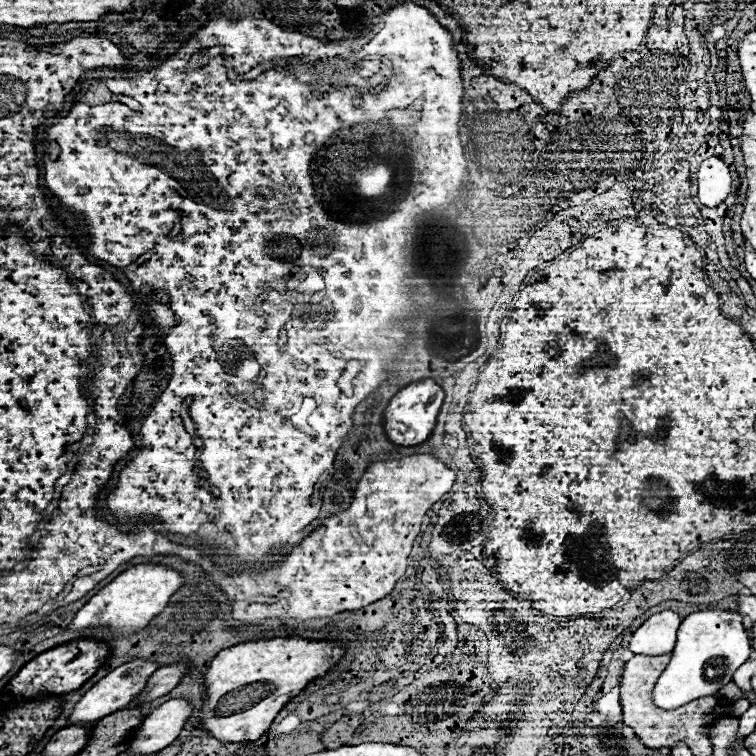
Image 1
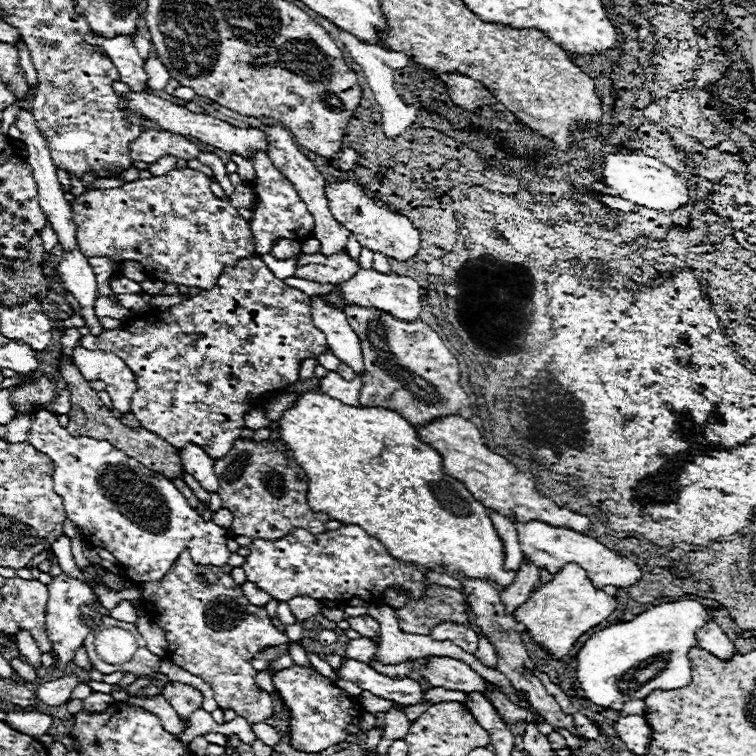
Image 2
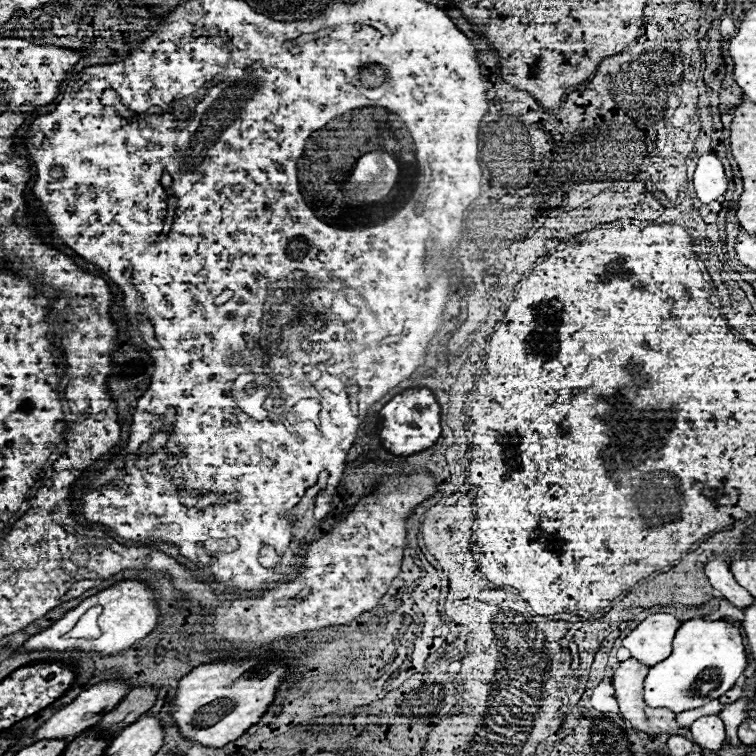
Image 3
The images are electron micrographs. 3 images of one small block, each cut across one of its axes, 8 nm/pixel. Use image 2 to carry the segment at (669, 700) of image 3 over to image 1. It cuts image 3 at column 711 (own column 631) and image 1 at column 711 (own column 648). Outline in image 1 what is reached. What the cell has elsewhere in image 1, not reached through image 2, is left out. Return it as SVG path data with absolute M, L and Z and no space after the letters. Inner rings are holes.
M706 608L688 614L680 624L672 660L656 682L654 704L664 710L672 710L696 698L716 694L724 684L732 682L732 674L750 658L750 652L750 638L742 626L742 616L738 612Z

